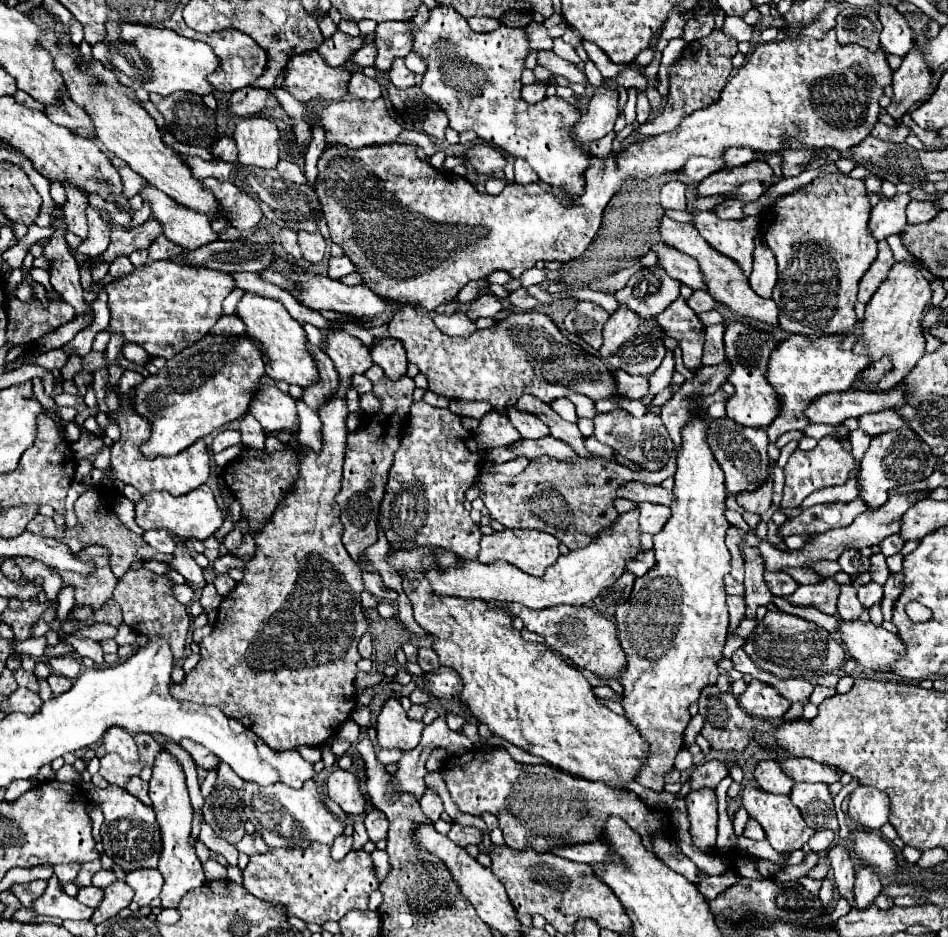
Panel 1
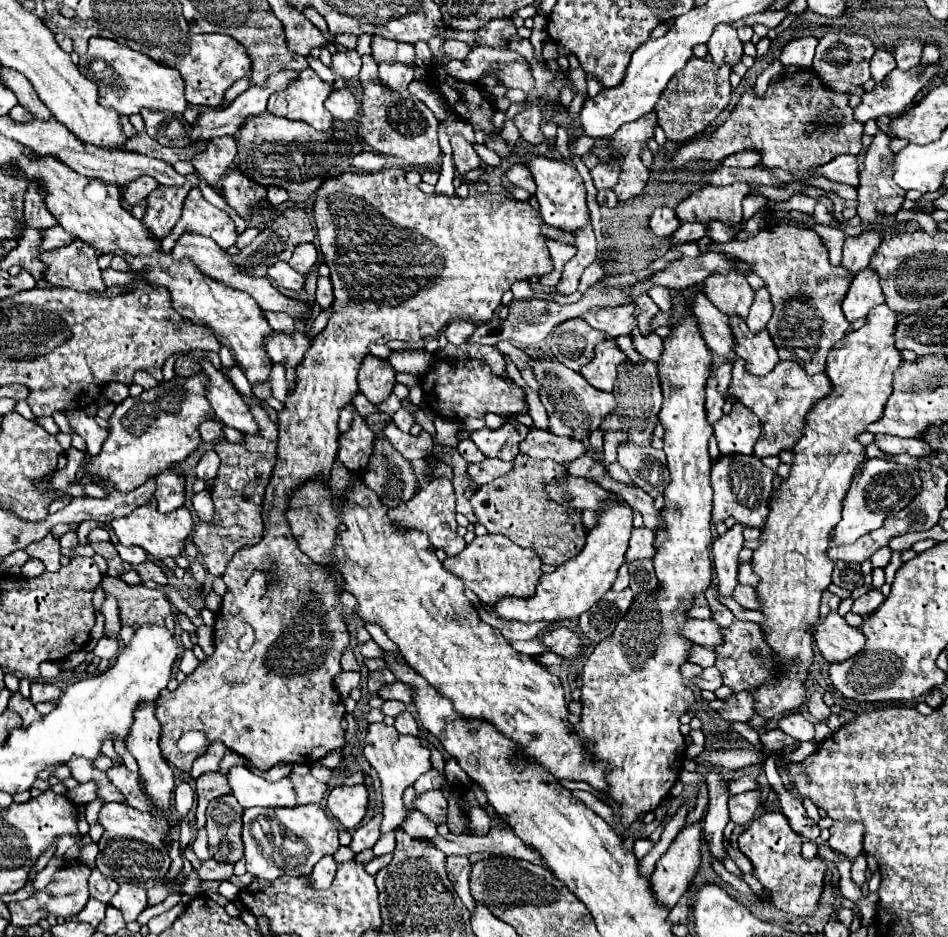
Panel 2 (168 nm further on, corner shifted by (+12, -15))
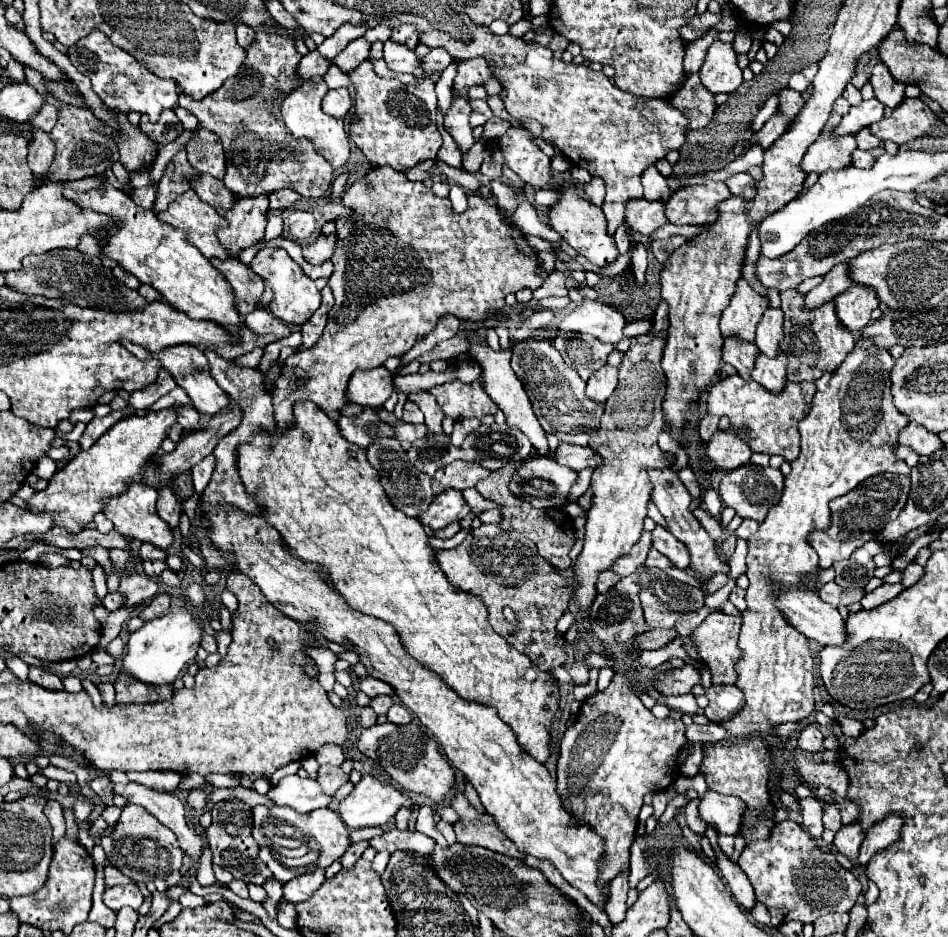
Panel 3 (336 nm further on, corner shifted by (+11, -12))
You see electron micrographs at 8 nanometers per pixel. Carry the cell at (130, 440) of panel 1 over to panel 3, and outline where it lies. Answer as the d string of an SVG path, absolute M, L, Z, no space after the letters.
M168 487L162 489L162 493L160 493L160 497L158 497L158 515L160 515L166 523L170 523L170 529L176 529L176 527L180 525L180 515L182 515L182 513L178 513L178 509L182 509L182 507L180 507L180 503L176 501L174 493L172 493Z

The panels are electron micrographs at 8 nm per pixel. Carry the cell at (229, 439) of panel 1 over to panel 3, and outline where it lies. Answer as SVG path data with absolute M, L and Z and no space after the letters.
M208 455L208 457L204 457L200 463L196 463L196 465L190 469L192 479L194 479L194 489L196 489L198 493L202 493L202 491L206 489L208 481L210 481L210 477L212 477L214 467L216 467L214 455Z

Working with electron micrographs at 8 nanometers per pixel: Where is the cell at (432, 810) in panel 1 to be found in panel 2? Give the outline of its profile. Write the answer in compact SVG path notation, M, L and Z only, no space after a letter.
M429 790L429 792L417 794L413 806L415 806L415 810L425 814L435 824L443 824L447 820L447 800L445 800L445 796L441 792Z

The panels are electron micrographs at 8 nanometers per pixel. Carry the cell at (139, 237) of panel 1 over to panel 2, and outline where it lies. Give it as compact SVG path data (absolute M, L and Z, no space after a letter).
M157 186L147 196L147 212L143 220L157 240L163 240L179 220L189 190L191 188L187 186Z

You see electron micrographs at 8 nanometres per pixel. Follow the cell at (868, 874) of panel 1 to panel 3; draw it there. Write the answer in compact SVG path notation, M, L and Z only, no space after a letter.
M892 813L890 817L876 821L874 827L866 833L866 839L860 847L858 855L860 865L866 865L874 853L894 845L894 841L898 841L900 837L900 829L902 829L902 813Z

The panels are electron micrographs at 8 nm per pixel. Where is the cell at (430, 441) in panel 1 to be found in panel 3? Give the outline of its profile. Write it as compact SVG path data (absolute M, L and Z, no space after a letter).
M448 489L442 495L434 497L432 505L428 507L426 513L420 515L420 521L432 529L442 529L454 521L464 519L470 515L470 505L464 501L462 493L456 489Z

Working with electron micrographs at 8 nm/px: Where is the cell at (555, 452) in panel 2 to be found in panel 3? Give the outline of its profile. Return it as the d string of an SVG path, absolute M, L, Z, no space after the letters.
M560 443L560 447L556 449L556 461L574 471L582 471L586 467L596 469L598 465L602 465L602 457L598 457L598 453L594 453L590 447L578 447L568 443Z

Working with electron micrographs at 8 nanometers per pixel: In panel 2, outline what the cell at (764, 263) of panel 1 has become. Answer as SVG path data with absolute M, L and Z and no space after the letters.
M759 288L755 292L755 300L749 308L749 316L747 316L747 326L751 328L751 332L759 332L765 328L767 320L771 318L771 312L773 312L773 306L771 306L771 300L769 300L769 292L767 288Z

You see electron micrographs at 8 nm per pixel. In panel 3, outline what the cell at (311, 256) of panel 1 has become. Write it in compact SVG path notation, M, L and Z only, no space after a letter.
M318 235L312 245L304 247L304 259L312 265L320 265L332 257L336 249L336 235Z

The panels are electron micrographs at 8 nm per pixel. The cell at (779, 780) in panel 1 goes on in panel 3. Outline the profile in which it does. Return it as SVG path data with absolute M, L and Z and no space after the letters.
M706 791L698 803L700 819L706 825L716 827L716 831L724 835L738 833L744 811L746 811L746 805L738 797L720 795L716 791Z

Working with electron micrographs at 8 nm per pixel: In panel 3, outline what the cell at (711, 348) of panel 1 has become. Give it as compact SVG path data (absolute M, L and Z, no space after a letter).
M706 413L706 415L702 417L702 421L700 421L700 425L698 425L702 443L708 443L708 441L712 439L712 435L714 435L716 429L718 429L718 421L720 421L720 419L718 419L716 415L710 415L710 413Z

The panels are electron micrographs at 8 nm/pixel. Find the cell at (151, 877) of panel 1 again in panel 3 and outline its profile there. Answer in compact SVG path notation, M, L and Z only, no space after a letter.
M130 883L130 885L114 885L114 887L106 887L104 889L102 901L112 911L118 911L118 909L122 909L126 905L130 905L132 909L140 909L140 905L144 901L144 895L140 893L140 889L138 889L136 883Z

